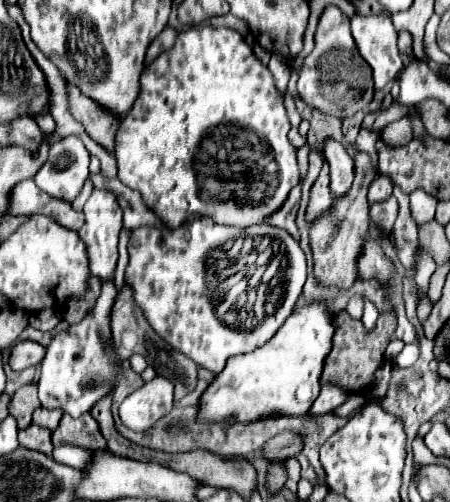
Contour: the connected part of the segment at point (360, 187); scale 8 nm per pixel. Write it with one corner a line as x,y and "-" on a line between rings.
365,152
355,156
355,180
349,188
347,196
341,196
329,212
317,218
309,232
309,244
313,250
315,262
315,278
323,286
337,286
341,290
349,290
353,286
353,266
355,258
361,250
363,238
367,234
367,220
369,220
369,206
367,206
367,188
375,178
375,168
371,166

